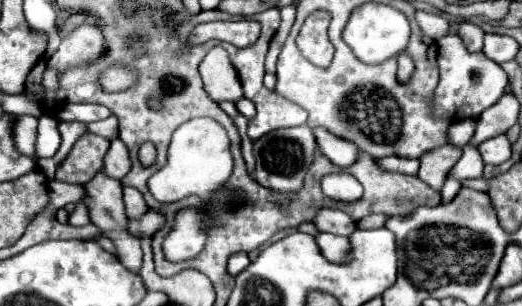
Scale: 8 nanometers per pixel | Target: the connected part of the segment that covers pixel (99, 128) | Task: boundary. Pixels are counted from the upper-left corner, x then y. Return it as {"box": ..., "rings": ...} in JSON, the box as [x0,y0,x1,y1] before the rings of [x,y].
{"box":[87,116,119,140],"rings":[[[109,116],[109,118],[101,120],[101,122],[91,122],[91,124],[87,124],[87,128],[89,128],[89,132],[99,134],[99,136],[103,136],[107,140],[115,140],[119,136],[117,134],[117,118],[115,116]]]}

